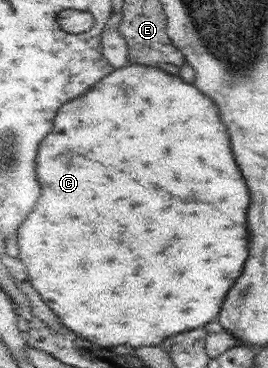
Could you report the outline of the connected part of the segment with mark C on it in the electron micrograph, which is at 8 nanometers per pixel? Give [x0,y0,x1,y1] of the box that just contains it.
[19,63,251,349]

